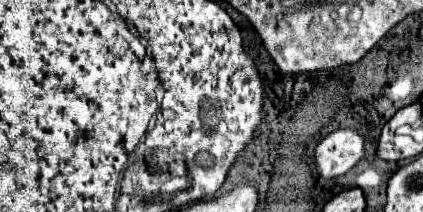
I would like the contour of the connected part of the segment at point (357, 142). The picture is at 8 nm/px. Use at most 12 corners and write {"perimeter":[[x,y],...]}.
{"perimeter":[[352,129],[322,137],[314,149],[320,177],[348,173],[364,157]]}

